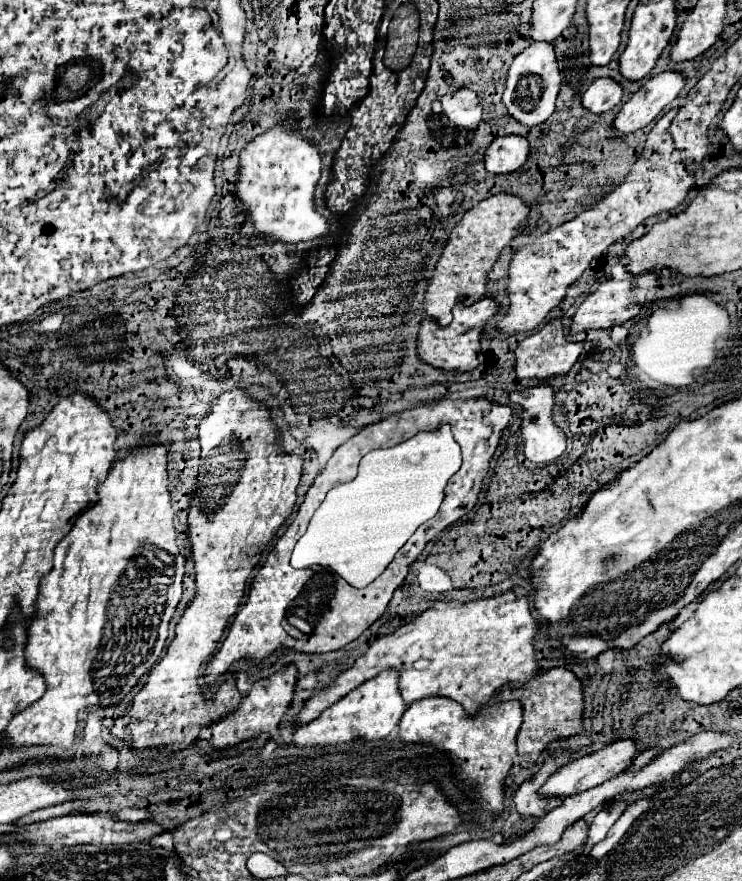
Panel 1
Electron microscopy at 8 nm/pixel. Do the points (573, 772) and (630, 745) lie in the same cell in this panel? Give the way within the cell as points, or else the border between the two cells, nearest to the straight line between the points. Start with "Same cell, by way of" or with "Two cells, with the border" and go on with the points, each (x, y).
Same cell, by way of (601, 755)

